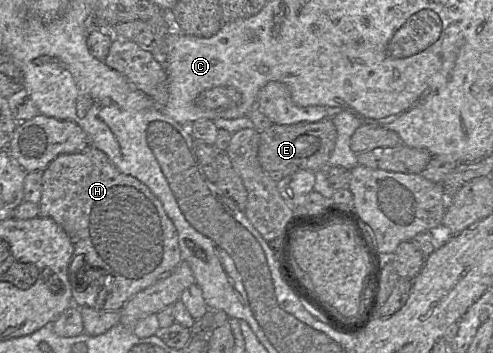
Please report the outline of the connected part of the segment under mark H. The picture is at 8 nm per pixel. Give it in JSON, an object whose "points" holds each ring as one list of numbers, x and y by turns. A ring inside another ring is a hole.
{"points":[[94,146,80,152,59,155,42,172,39,216,52,218,73,244,69,281,72,303,79,308,120,311,135,294,169,275,183,261,176,228,160,200,135,177,120,172]]}

